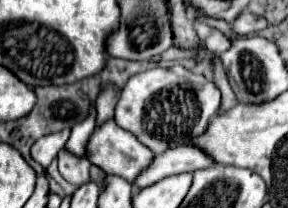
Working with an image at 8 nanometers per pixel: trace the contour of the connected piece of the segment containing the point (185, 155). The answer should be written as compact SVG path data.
M186 144L186 146L170 148L164 154L158 154L154 158L154 162L138 176L138 180L134 182L134 188L144 188L166 176L194 172L198 168L210 168L214 164L216 164L214 158L206 156L206 152L202 152L198 146Z

